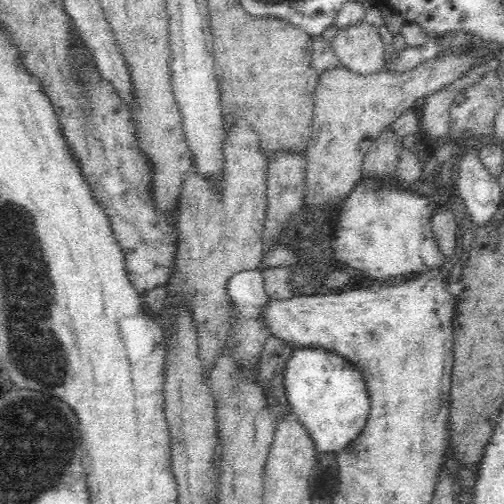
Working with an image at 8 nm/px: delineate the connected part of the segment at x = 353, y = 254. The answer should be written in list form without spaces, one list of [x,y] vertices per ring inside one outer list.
[[[393,180],[382,195],[368,195],[368,191],[364,190],[358,182],[357,189],[351,192],[351,195],[343,202],[343,207],[340,207],[339,218],[335,222],[338,228],[334,236],[330,238],[330,248],[334,251],[335,260],[340,259],[342,263],[365,271],[373,280],[397,273],[406,273],[412,269],[423,269],[426,272],[431,265],[441,266],[446,260],[446,256],[434,240],[428,220],[430,210],[432,210],[430,201],[420,199],[412,190],[400,193],[392,185]]]

